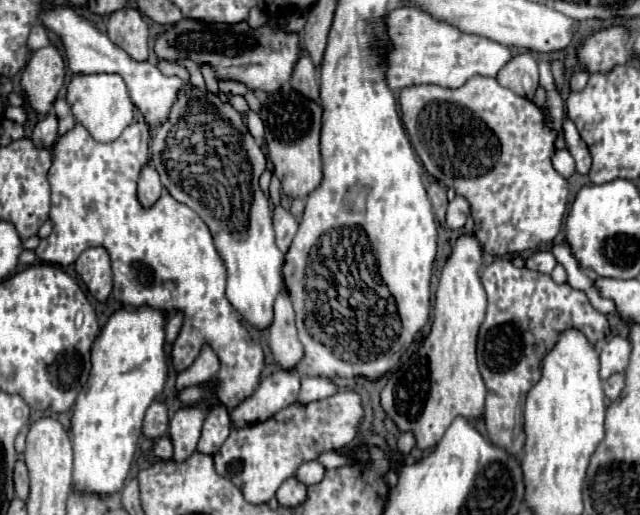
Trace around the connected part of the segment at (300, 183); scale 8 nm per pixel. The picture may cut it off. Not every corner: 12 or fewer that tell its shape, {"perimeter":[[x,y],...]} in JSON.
{"perimeter":[[267,95],[265,141],[283,193],[321,183],[321,105]]}

